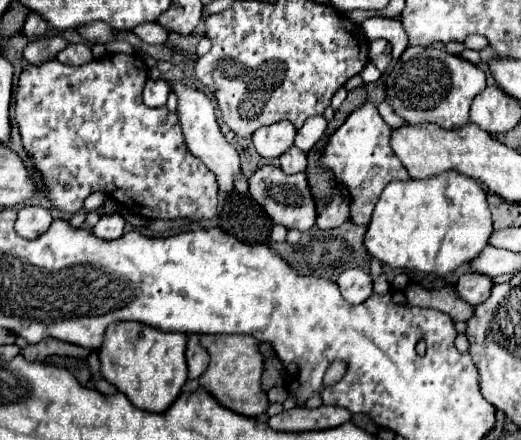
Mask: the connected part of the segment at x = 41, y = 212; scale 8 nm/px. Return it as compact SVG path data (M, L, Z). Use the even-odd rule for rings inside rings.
M22 206L18 210L18 220L16 220L16 232L22 238L34 240L40 234L44 234L50 224L52 224L52 214L44 206Z

